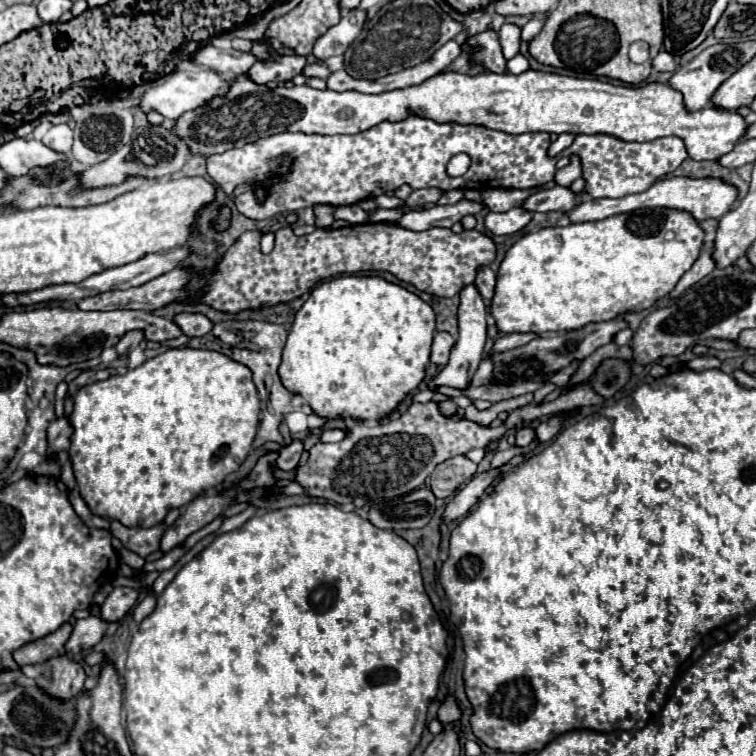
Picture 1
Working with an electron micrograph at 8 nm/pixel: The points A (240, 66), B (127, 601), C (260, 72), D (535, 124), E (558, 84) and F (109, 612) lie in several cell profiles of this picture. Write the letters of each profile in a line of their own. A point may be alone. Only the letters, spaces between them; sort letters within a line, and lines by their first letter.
A
B F
C
D E

